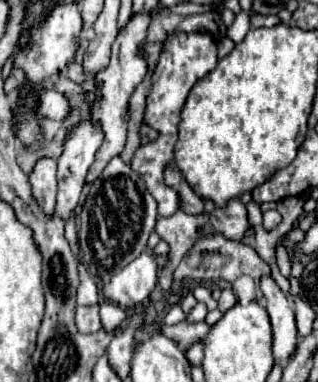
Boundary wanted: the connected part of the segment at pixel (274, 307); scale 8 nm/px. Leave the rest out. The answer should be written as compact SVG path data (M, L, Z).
M272 277L262 279L262 293L266 297L266 309L272 323L272 353L274 361L286 363L298 343L298 331L294 321L294 309L286 295L278 289Z

